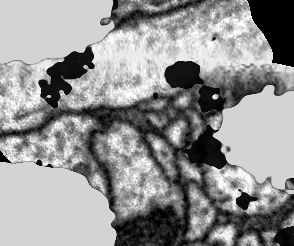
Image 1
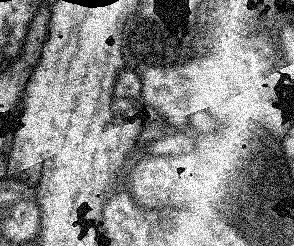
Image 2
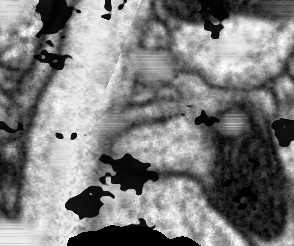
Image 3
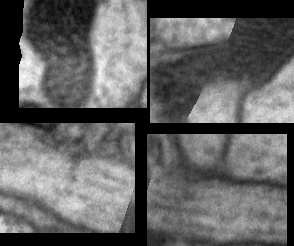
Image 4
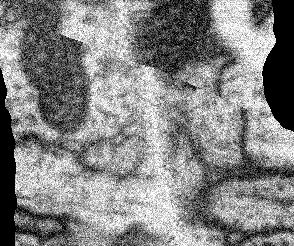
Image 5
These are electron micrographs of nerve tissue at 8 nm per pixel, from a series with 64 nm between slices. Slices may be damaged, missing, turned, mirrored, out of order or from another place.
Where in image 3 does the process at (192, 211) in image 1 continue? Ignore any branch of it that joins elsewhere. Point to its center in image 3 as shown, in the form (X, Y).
(262, 97)

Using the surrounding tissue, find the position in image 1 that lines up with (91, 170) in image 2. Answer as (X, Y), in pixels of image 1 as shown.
(88, 82)

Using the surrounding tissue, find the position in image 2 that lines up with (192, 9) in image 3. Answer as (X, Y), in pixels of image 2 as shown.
(160, 56)

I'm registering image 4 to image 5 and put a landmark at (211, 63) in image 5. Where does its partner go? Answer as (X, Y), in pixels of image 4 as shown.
(237, 89)

